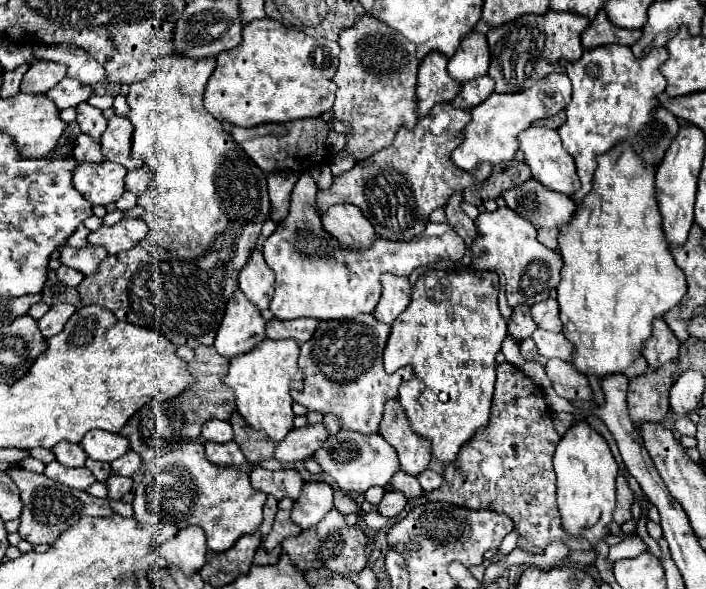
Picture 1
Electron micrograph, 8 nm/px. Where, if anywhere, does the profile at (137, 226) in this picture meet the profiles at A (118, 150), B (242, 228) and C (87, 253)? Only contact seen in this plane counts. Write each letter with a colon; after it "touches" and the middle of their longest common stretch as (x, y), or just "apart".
A: apart
B: touches (137, 243)
C: touches (99, 246)

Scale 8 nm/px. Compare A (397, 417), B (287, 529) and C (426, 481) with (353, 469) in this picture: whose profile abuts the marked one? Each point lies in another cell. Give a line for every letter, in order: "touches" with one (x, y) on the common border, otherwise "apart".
A: touches (392, 447)
B: apart
C: apart

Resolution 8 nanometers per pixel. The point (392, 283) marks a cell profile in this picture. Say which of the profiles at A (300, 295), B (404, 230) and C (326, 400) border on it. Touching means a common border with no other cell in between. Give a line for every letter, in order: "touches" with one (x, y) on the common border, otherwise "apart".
A: touches (381, 285)
B: apart
C: touches (380, 321)

